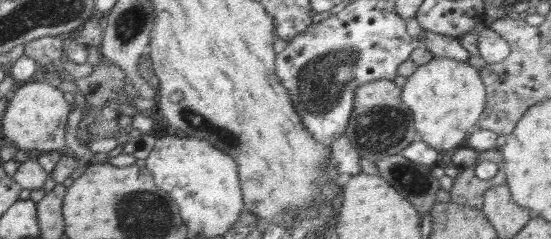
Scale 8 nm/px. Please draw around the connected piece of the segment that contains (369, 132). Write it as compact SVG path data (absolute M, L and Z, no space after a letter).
M389 79L366 82L355 89L353 110L345 134L360 158L371 162L399 154L411 142L421 140L414 127L412 110L402 101L401 88Z

